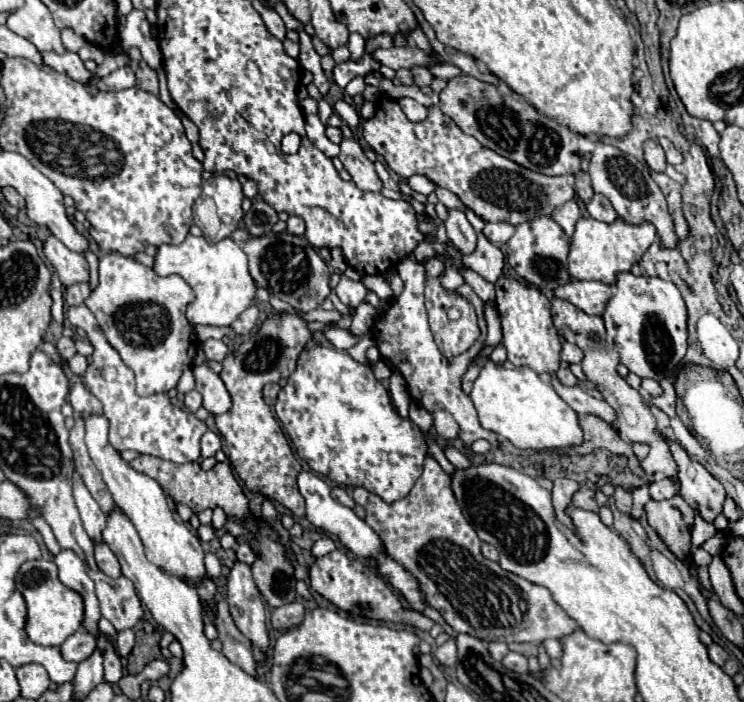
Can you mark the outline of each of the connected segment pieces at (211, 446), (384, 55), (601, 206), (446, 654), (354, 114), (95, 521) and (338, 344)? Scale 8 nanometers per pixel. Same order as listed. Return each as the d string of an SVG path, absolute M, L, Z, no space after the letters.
M206 431L202 437L202 457L212 457L222 447L220 437L214 431Z
M410 45L410 47L390 47L390 49L378 49L374 51L374 57L386 65L386 67L392 67L394 71L406 67L416 67L416 65L424 65L428 67L432 63L432 59L420 51L416 45Z
M594 195L594 199L586 205L586 211L590 217L594 217L596 221L602 221L602 223L614 223L618 219L614 207L610 205L610 201L604 195Z
M448 639L444 645L440 645L434 655L436 655L436 659L438 659L442 665L454 667L454 665L456 665L456 643L454 643L454 639Z
M338 100L334 104L335 113L347 124L350 128L355 128L360 124L360 115L353 106L346 103L344 100Z
M80 479L74 481L74 499L76 499L76 507L80 511L88 537L94 543L104 543L104 539L100 539L100 531L104 531L106 515L100 511L98 503L92 499L92 495L88 493L88 489L84 487L84 483Z
M326 325L324 337L326 337L336 349L342 349L342 351L354 347L354 345L362 339L360 335L354 335L350 329L342 329L342 327L336 327L336 325Z

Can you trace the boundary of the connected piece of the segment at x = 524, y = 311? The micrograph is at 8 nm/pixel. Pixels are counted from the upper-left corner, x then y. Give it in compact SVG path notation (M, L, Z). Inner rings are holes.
M500 277L496 283L496 305L502 317L502 345L512 365L526 365L540 375L554 375L560 369L560 337L550 317L550 301L530 285Z

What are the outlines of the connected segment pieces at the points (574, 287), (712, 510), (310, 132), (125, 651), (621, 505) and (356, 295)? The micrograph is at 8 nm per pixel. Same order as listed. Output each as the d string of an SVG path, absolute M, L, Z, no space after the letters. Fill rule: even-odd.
M570 281L564 287L558 287L556 297L566 299L568 303L582 309L586 315L604 315L608 299L612 299L612 287L600 281Z
M668 439L668 447L678 465L680 495L692 509L698 509L706 521L714 521L714 517L722 511L722 503L726 499L722 483L714 479L698 461L692 461L678 441Z
M306 115L306 135L308 139L326 155L326 157L336 157L340 153L340 147L336 143L332 143L326 133L324 133L324 125L320 123L318 115Z
M120 631L118 637L116 637L116 651L120 657L128 657L132 653L132 647L134 647L134 631Z
M616 487L614 499L616 499L616 505L618 505L618 509L620 509L622 513L630 515L630 511L632 511L632 505L634 505L634 501L632 501L632 493L630 493L630 491L626 491L626 489L620 489L620 487Z
M342 275L340 283L336 285L334 291L336 291L338 299L340 299L344 305L348 305L350 309L358 307L358 305L364 301L364 297L366 297L366 287L364 287L360 281L348 279L346 275Z

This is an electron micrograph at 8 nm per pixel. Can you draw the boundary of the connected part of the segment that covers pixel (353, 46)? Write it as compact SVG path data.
M350 33L348 45L350 45L350 53L352 53L350 59L360 59L364 53L364 37L360 33Z

